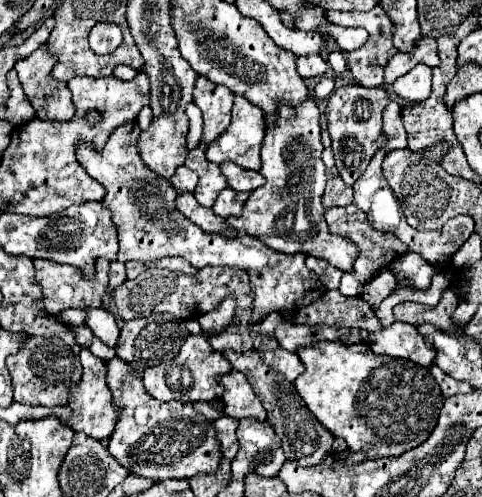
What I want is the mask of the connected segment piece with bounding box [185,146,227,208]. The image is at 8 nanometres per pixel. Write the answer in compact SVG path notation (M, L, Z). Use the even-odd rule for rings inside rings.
M197 148L197 150L191 150L187 154L187 160L185 160L185 166L195 170L197 176L199 176L199 182L197 182L197 188L195 188L195 198L201 206L205 208L211 208L215 198L219 196L219 192L223 188L227 188L227 180L225 176L221 174L219 166L217 164L211 164L207 158L205 158L205 148Z

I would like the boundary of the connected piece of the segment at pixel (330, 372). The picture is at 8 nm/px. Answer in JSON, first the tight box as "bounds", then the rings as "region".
{"bounds":[295,342,445,458],"region":[[[323,342],[311,348],[299,348],[297,354],[305,364],[305,372],[295,380],[299,396],[333,436],[347,442],[349,450],[363,450],[369,458],[399,456],[401,452],[423,444],[433,432],[445,398],[427,366],[391,356],[375,356],[371,348],[363,344],[355,344],[355,348],[343,348],[343,344]]]}

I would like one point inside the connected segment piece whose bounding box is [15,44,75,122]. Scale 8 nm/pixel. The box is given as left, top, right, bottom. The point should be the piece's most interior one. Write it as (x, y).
(51, 99)

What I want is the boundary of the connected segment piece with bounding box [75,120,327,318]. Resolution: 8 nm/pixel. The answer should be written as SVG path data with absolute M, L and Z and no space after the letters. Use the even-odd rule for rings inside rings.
M129 120L125 126L115 128L107 144L101 150L95 150L93 144L79 140L75 156L79 164L87 170L107 190L103 204L113 212L115 226L119 230L119 262L155 262L163 256L183 256L195 268L205 266L239 266L249 272L251 288L255 294L253 312L255 318L261 318L275 310L299 310L309 306L313 300L323 296L327 288L319 284L317 278L305 266L303 254L283 254L267 248L255 236L241 234L235 240L227 240L219 234L203 232L199 226L191 224L177 208L175 196L177 190L167 178L151 172L137 150L139 136L137 120Z

